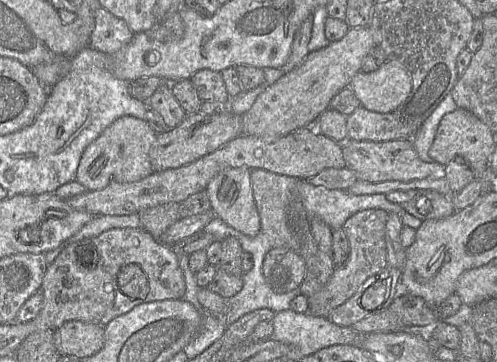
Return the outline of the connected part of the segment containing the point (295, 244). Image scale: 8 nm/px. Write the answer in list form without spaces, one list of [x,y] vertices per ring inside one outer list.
[[[256,168],[251,169],[250,176],[253,197],[260,216],[260,231],[269,237],[272,249],[287,248],[305,260],[306,273],[298,289],[300,294],[312,296],[327,284],[336,266],[332,253],[323,252],[311,233],[310,218],[298,189],[299,179]]]

